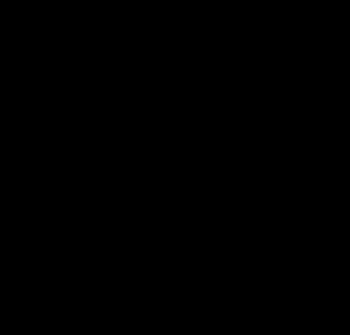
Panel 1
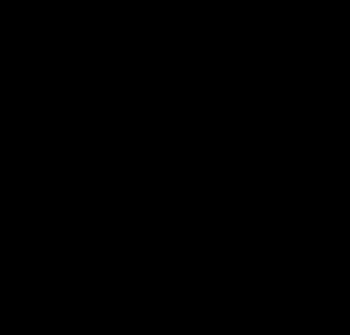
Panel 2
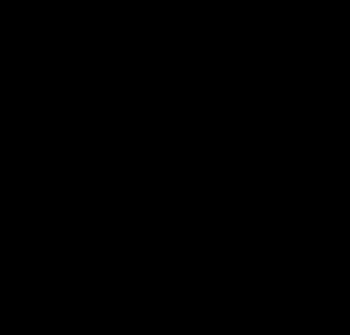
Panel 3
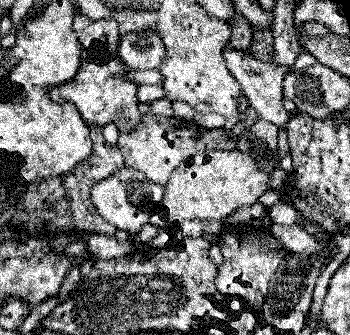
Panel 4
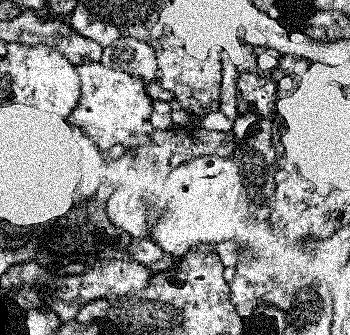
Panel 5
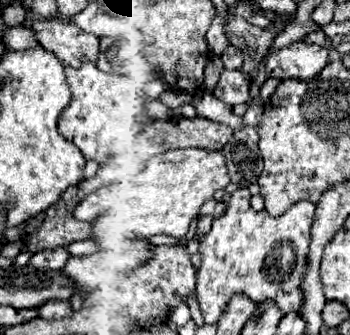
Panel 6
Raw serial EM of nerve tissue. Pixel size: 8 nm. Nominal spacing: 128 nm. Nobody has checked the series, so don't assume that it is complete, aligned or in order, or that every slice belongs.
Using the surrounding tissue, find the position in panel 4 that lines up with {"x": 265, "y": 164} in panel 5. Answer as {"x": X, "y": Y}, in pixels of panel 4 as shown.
{"x": 272, "y": 159}

